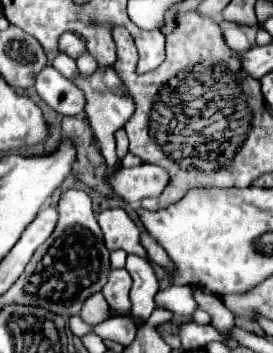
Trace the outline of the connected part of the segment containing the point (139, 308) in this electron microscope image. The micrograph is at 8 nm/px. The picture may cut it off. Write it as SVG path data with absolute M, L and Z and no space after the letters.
M128 255L126 259L126 271L134 279L130 299L132 299L132 315L138 315L140 319L148 319L152 311L156 309L154 297L160 289L160 281L148 263L148 259L142 259L138 255Z

